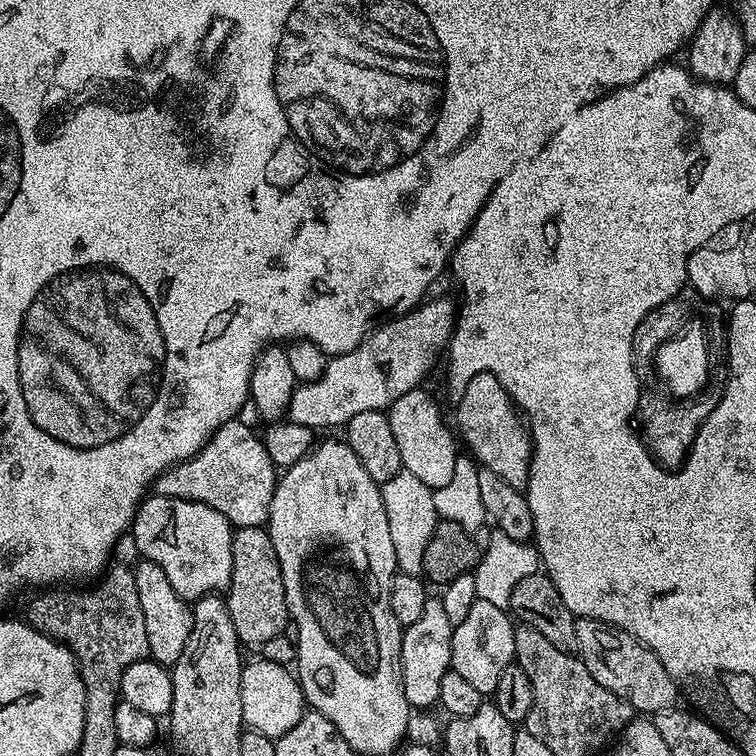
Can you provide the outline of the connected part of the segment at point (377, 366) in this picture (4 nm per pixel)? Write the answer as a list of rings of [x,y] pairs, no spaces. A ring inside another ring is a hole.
[[[440,296],[437,300],[425,299],[423,303],[406,312],[397,315],[389,324],[373,327],[368,337],[354,350],[341,356],[333,356],[328,361],[326,370],[317,380],[305,380],[297,383],[294,394],[290,398],[287,419],[294,424],[301,424],[313,430],[332,428],[335,424],[347,426],[354,414],[362,414],[362,410],[378,410],[383,412],[392,407],[402,394],[410,394],[410,390],[421,387],[436,360],[436,355],[447,349],[452,331],[456,329],[458,315],[457,301],[447,300]]]

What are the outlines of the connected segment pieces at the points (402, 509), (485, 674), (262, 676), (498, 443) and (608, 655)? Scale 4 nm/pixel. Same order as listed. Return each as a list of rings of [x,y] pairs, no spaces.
[[[401,469],[390,482],[381,485],[381,492],[390,525],[390,538],[394,543],[397,569],[411,576],[420,576],[424,568],[426,545],[430,542],[439,521],[437,510],[434,508],[434,490],[419,481],[414,474]]]
[[[476,599],[470,607],[470,614],[463,619],[462,624],[453,627],[451,671],[462,674],[466,682],[471,682],[482,693],[495,693],[498,678],[502,678],[502,670],[506,670],[506,666],[515,661],[515,633],[513,617],[505,609]]]
[[[263,658],[247,661],[242,670],[242,714],[245,725],[263,736],[279,738],[286,730],[294,730],[304,717],[306,701],[300,681],[291,667]]]
[[[479,372],[471,376],[459,396],[454,426],[461,441],[468,444],[477,463],[493,470],[504,482],[523,489],[528,483],[534,449],[531,433],[508,391],[489,372]]]
[[[585,616],[577,619],[576,629],[580,661],[598,681],[598,686],[606,686],[610,694],[614,694],[619,700],[625,700],[640,714],[655,714],[677,703],[676,683],[670,678],[670,674],[666,674],[666,666],[658,662],[658,658],[645,644],[638,642],[621,628],[615,628],[612,624]]]

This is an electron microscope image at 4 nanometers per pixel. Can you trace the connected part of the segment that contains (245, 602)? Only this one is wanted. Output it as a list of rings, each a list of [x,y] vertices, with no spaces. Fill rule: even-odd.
[[[246,526],[233,531],[232,577],[226,599],[230,622],[234,622],[234,634],[238,634],[241,645],[259,646],[270,642],[270,638],[281,635],[290,622],[286,586],[282,586],[282,566],[278,566],[278,554],[274,554],[274,542],[270,542],[267,527]]]

